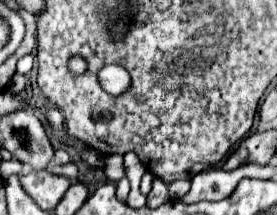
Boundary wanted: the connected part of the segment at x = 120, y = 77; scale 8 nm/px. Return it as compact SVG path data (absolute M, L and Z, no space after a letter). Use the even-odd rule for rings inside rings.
M109 64L109 66L101 68L99 82L101 82L101 88L105 88L105 92L119 96L129 88L131 78L129 78L129 72L125 72L125 68L121 68L117 64Z

